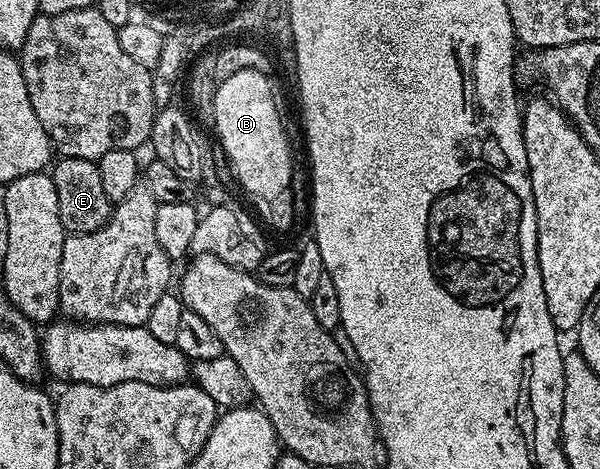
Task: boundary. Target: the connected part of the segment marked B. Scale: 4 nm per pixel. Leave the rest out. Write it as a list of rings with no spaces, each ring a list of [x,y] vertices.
[[[254,68],[238,70],[236,74],[231,74],[230,76],[232,80],[226,78],[228,84],[225,84],[222,80],[219,81],[215,85],[216,93],[212,92],[210,96],[212,99],[211,114],[214,121],[214,129],[216,128],[217,134],[220,135],[220,144],[224,147],[225,154],[228,155],[228,164],[232,167],[232,172],[236,175],[236,180],[240,183],[241,190],[248,195],[248,200],[256,207],[257,214],[272,228],[288,228],[292,224],[292,219],[296,216],[296,200],[292,197],[292,148],[288,145],[287,134],[284,133],[284,120],[280,117],[280,108],[275,104],[276,96],[272,93],[272,84],[270,82],[272,80],[268,74],[259,73]]]

